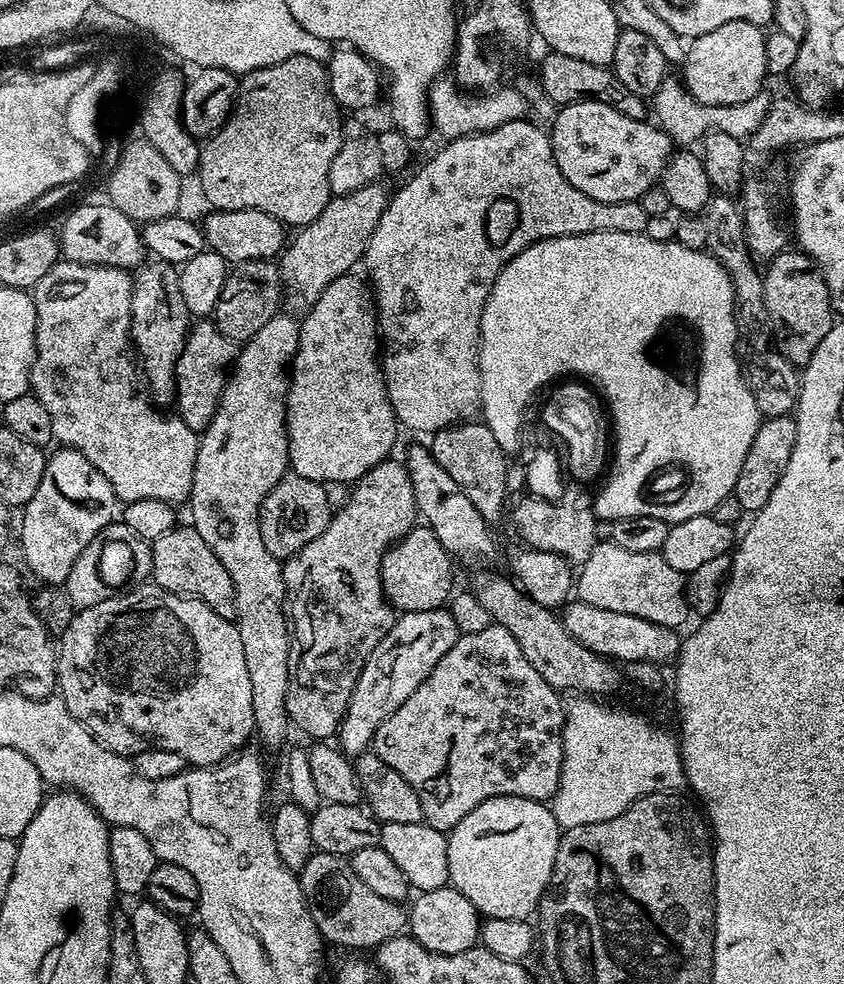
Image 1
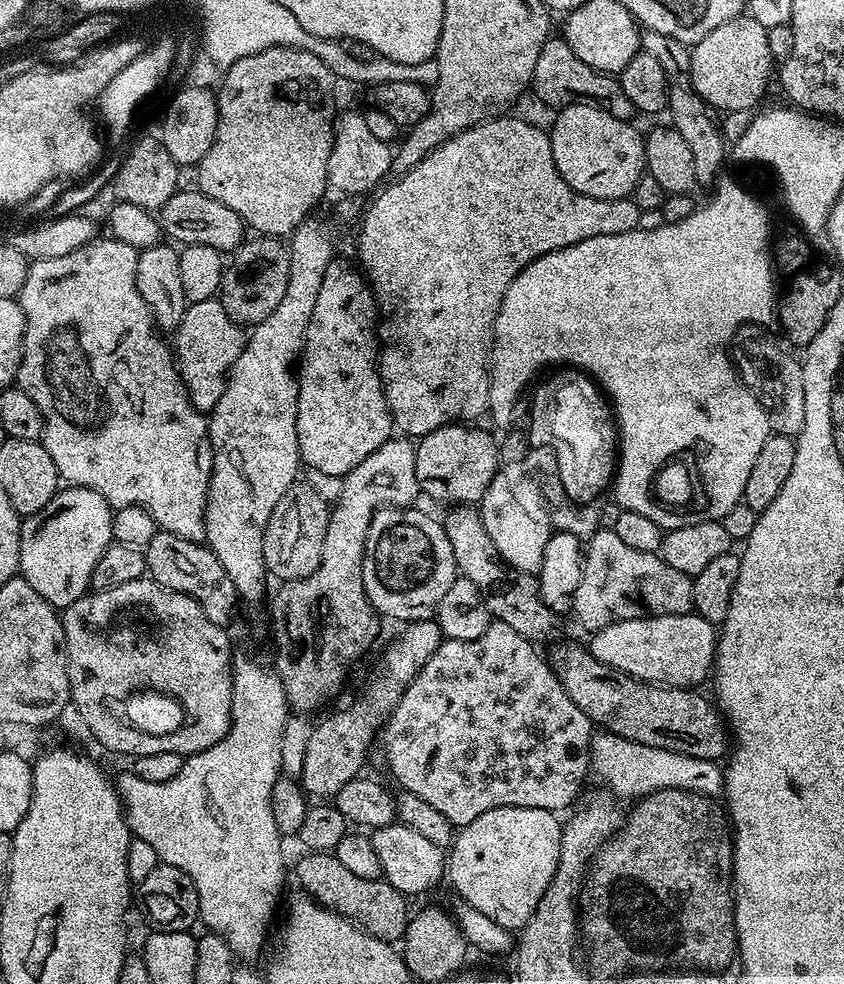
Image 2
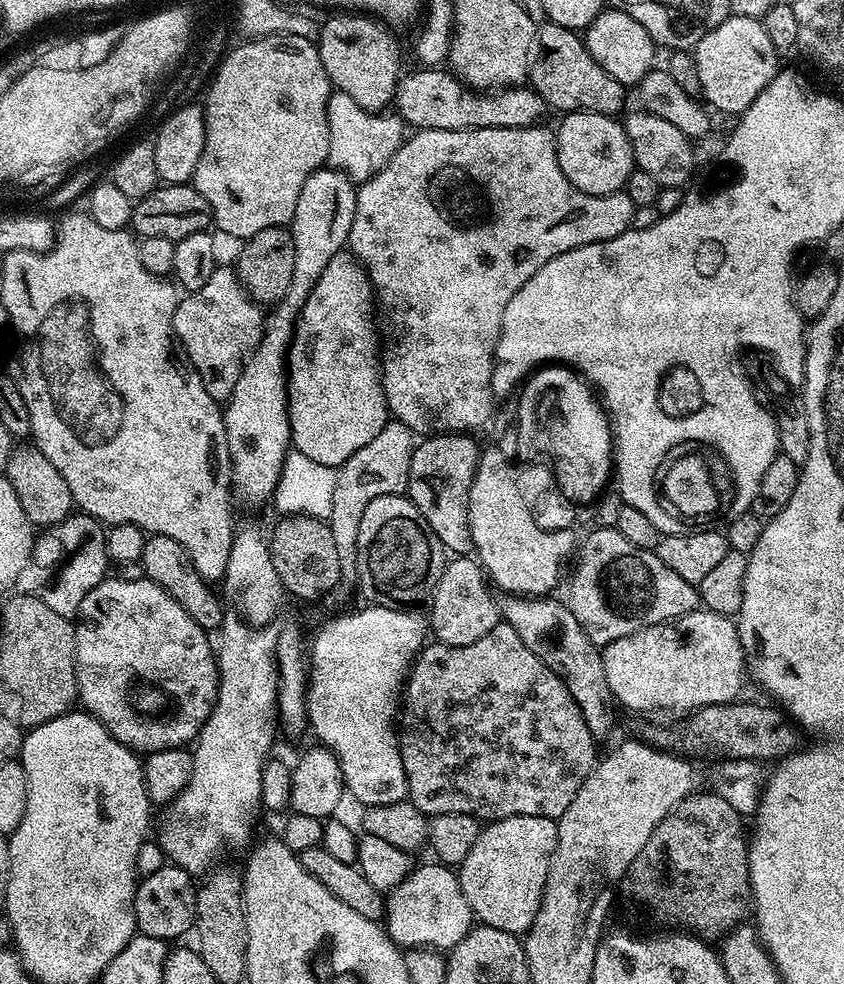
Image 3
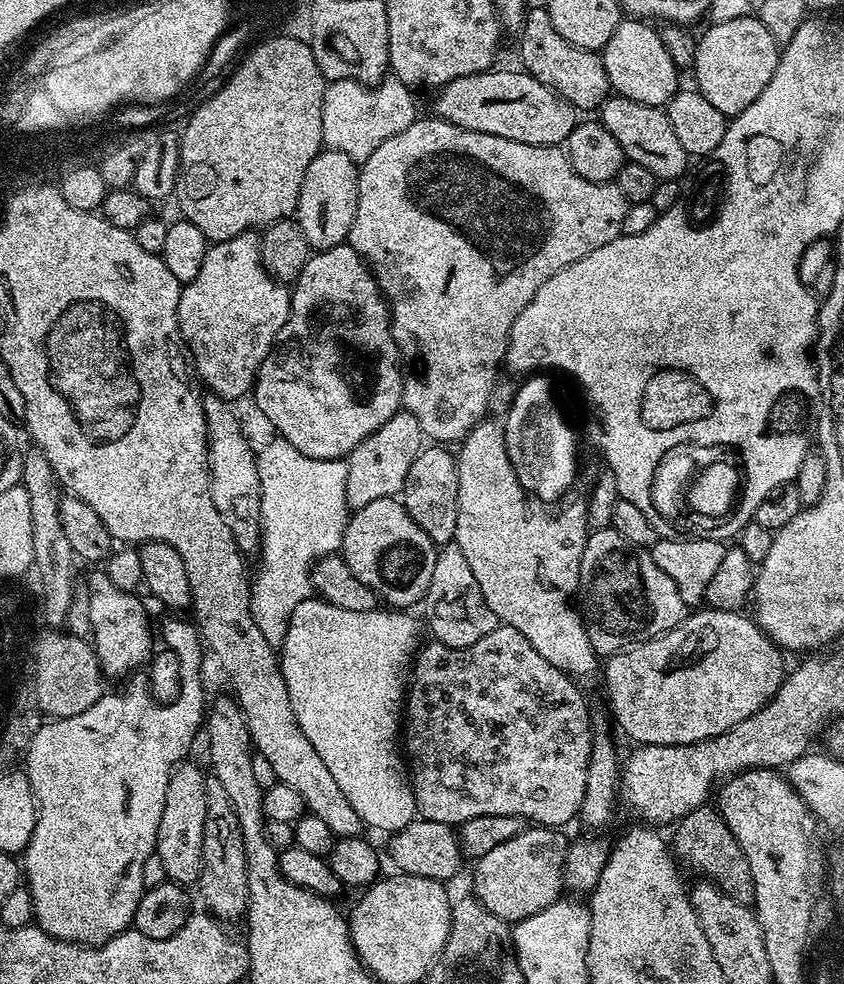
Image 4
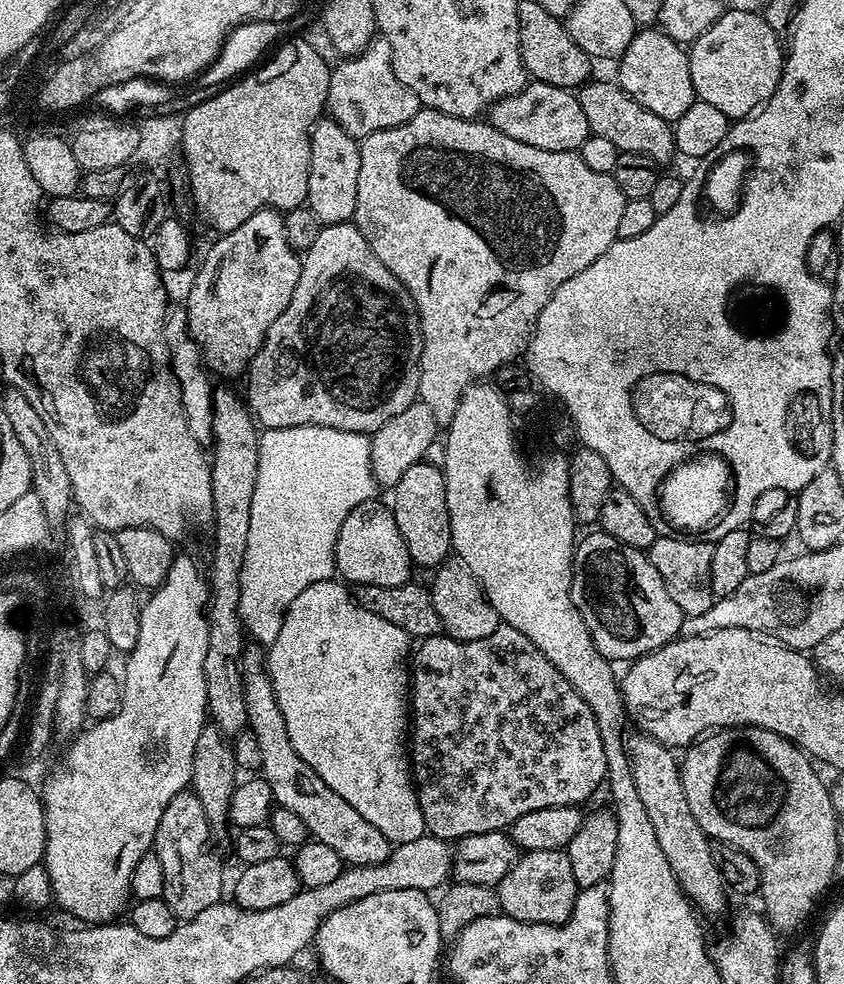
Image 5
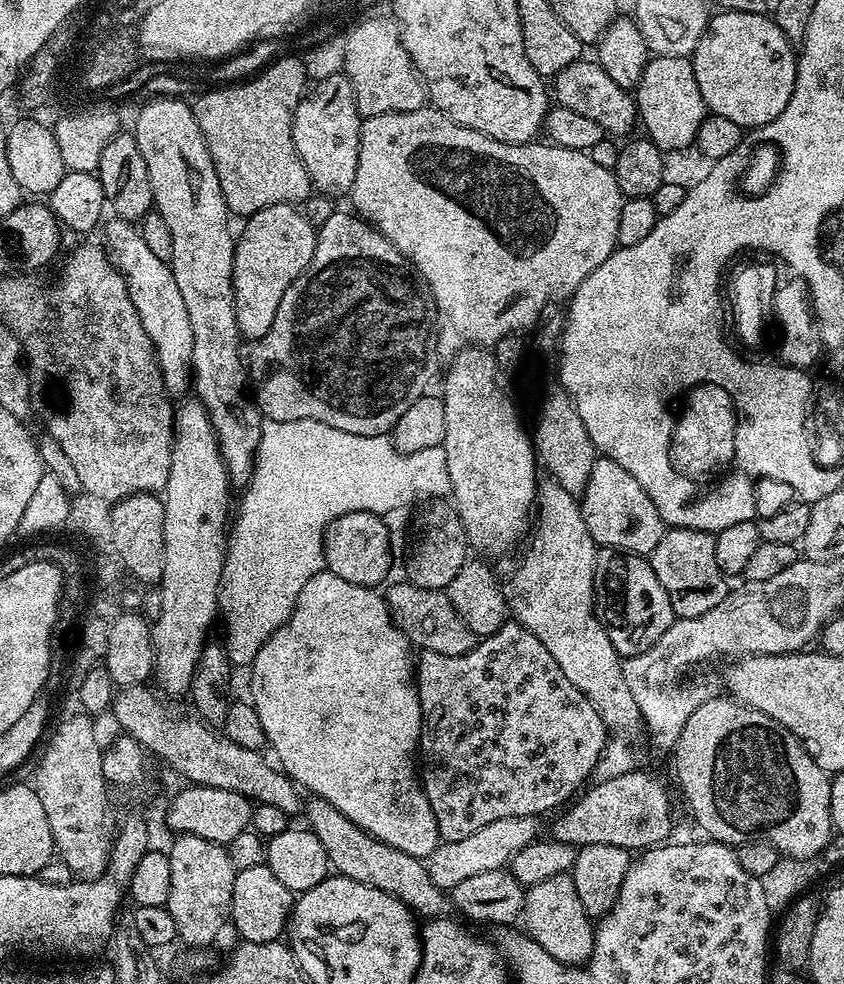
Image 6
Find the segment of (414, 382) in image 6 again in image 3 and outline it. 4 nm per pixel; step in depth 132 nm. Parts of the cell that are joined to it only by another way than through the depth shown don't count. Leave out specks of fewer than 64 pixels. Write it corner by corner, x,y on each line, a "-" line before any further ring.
351,251
339,252
326,262
322,278
310,290
288,346
291,447
334,469
350,454
362,450
390,419
382,375
382,344
376,341
377,312
368,272

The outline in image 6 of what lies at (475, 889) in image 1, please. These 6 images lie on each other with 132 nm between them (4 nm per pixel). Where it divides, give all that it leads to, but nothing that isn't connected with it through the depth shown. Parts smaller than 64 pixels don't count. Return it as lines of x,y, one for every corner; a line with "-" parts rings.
571,875
546,878
544,882
527,885
524,893
522,909
523,931
546,954
550,954
559,964
578,964
587,961
592,953
593,921
586,914
582,901
578,898
578,890
574,890

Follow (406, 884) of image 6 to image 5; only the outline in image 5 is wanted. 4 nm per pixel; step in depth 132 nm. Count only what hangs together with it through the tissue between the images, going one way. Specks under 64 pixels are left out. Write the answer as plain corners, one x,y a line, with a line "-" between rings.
245,647
244,656
240,659
242,686
246,698
247,731
258,738
258,746
262,753
260,772
262,779
270,786
272,799
279,807
298,814
302,822
306,822
308,835
318,842
326,842
341,858
345,865
370,866
386,862
393,845
378,830
378,826
370,826
342,794
334,794
318,774
294,750
290,743
290,734
286,734
286,718
282,718
282,710
278,710
278,698
274,698
274,686
266,671
266,656
259,647

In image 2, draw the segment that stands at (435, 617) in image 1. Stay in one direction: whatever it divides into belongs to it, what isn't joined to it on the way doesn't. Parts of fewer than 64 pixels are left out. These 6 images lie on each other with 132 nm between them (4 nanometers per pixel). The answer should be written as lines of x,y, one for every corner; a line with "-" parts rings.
435,619
413,620
401,628
404,629
401,630
400,637
384,652
384,676
376,676
369,682
364,697
353,706
352,712
336,712
313,727
310,746
306,748
304,769
298,777
303,791
309,797
335,797
336,792
346,786
346,782
357,779
363,773
360,771
368,760
368,747
375,736
377,739
381,721
396,707
409,682
419,674
422,666
426,666
426,662
442,643
440,625

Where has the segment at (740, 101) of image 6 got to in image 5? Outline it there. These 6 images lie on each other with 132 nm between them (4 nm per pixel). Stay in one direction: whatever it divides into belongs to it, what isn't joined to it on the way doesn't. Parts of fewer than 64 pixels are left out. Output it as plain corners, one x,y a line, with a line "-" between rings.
736,8
733,12
721,11
719,18
693,42
687,49
690,62
690,78
694,82
694,90
702,102
710,102
710,106
722,110
729,121
743,120
752,115
776,93
780,75
784,69
785,49
780,48
781,37
764,20
759,11
743,12

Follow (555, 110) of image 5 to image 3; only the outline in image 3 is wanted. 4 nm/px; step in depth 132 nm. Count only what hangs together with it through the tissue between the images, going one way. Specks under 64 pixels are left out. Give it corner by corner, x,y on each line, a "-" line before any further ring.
424,66
416,71
420,72
399,77
394,99
400,119
416,130
437,128
453,132
463,128
531,128
541,123
540,115
546,112
543,98
528,86
475,92
439,67

